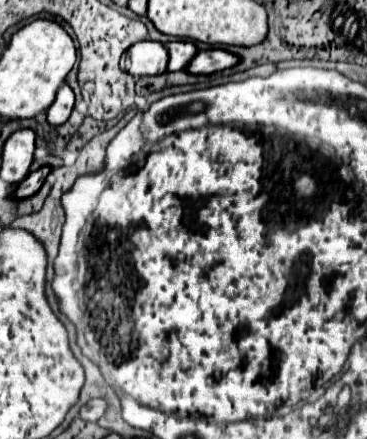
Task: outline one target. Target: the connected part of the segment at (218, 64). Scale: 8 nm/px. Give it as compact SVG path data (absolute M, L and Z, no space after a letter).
M207 49L207 51L199 51L197 57L193 57L185 69L193 75L211 75L233 67L237 61L239 61L237 55L227 53L223 49Z

